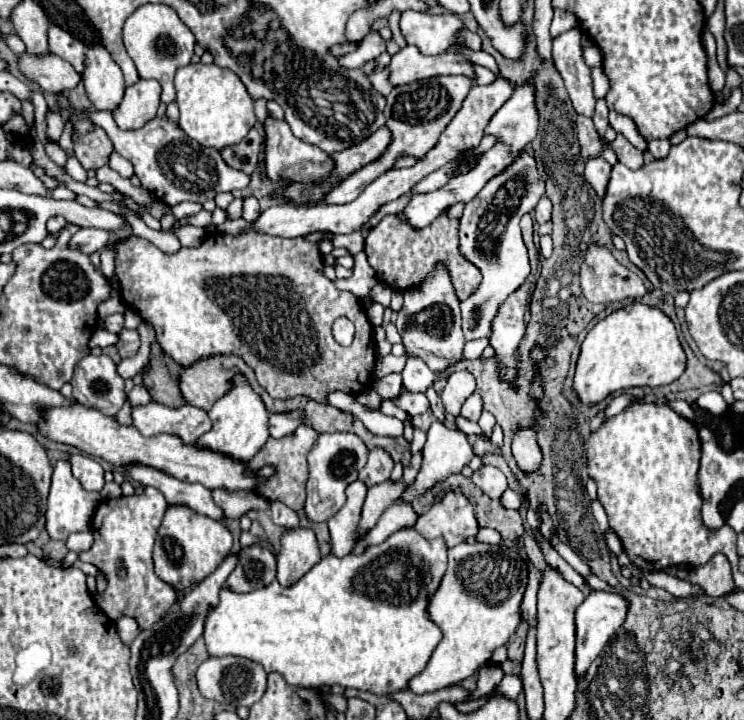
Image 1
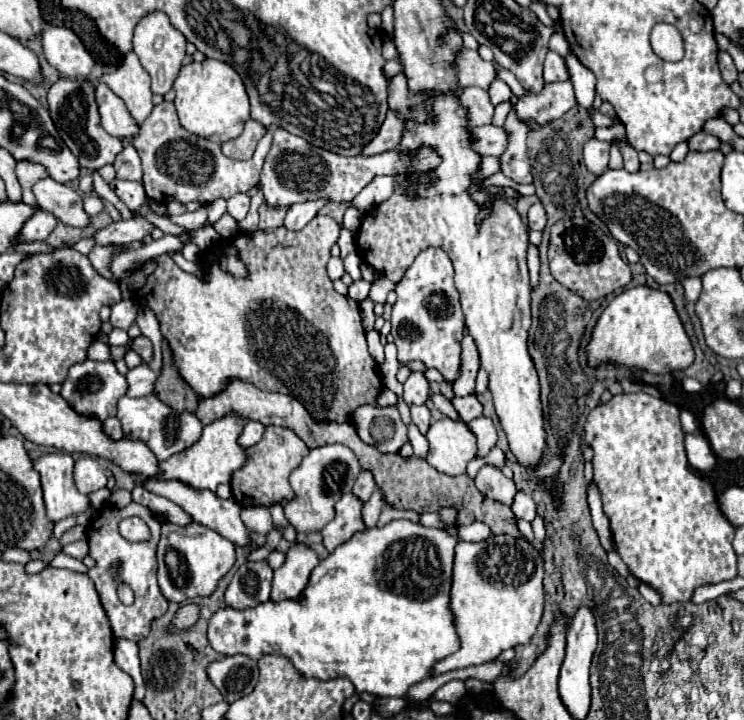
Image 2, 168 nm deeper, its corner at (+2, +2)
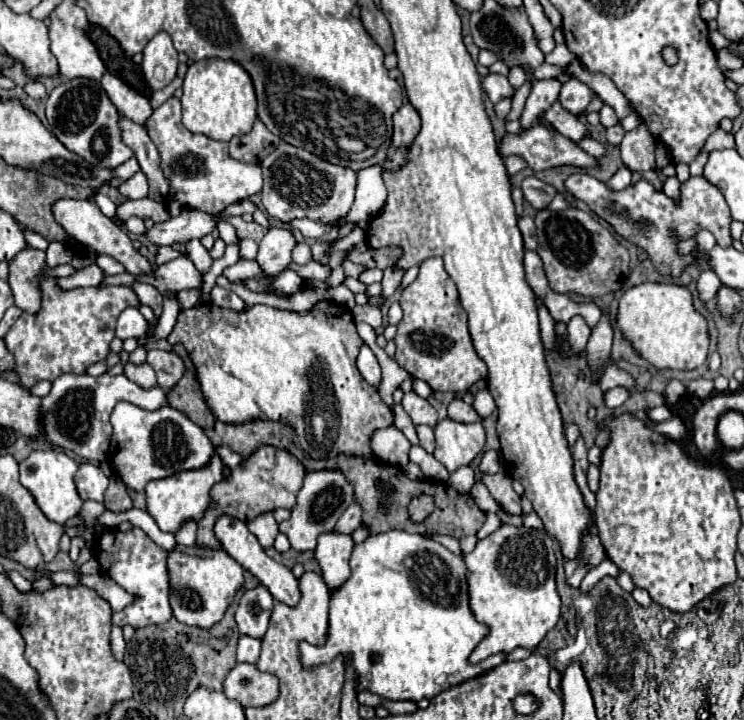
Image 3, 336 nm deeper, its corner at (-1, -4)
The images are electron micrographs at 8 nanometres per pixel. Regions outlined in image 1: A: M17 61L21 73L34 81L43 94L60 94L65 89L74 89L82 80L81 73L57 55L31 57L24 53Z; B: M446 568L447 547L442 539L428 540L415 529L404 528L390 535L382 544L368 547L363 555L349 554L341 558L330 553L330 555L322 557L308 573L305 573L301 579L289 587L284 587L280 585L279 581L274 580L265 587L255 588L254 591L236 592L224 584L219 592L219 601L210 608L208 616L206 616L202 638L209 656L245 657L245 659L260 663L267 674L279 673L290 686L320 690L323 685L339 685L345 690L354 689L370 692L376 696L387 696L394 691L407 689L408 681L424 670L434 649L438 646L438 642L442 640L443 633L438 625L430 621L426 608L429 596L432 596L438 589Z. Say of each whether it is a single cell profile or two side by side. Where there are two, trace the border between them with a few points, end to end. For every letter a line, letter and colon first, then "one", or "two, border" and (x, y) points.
A: one
B: one

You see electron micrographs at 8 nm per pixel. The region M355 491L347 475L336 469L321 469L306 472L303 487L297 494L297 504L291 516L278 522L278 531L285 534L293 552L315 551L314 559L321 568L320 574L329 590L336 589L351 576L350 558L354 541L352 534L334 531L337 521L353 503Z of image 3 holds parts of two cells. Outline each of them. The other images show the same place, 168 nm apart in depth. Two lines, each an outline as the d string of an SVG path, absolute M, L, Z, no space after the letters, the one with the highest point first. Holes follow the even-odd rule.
M321 469L306 472L303 487L297 494L297 504L291 516L278 522L278 531L285 534L293 552L313 551L317 548L318 537L326 531L334 530L337 521L353 503L355 491L347 475L336 469Z
M326 531L318 537L314 559L329 590L336 589L351 576L350 558L354 547L352 534Z

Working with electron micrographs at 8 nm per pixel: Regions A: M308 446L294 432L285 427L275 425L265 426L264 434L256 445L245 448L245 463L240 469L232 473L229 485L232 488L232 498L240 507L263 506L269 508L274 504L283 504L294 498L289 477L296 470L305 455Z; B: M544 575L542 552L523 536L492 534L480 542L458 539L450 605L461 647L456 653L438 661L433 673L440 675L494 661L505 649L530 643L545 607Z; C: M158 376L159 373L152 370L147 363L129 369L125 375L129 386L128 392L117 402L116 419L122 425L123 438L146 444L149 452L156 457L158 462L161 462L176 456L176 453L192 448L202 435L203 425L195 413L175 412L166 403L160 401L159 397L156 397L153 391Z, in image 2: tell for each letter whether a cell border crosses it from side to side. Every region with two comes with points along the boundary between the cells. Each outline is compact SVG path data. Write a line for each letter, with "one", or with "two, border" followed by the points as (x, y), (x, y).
A: one
B: one
C: two, border (153, 392), (137, 397), (125, 394)

